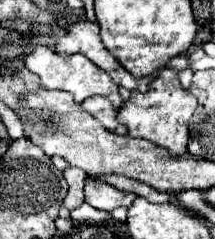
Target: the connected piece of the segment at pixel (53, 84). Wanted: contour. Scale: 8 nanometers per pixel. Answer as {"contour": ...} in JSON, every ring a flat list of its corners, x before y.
{"contour":[[35,45,35,51,31,55,25,57,25,65,31,73,35,73,41,79,41,87,45,89,59,89,59,91,69,91,77,103,83,103,87,97,93,95,103,95,109,97,113,107,119,109,123,99,117,91,117,85,111,81,111,77,99,69,97,65,93,65,87,57,83,55,71,55,71,57,61,57,59,53,55,53,51,47,47,45]]}

